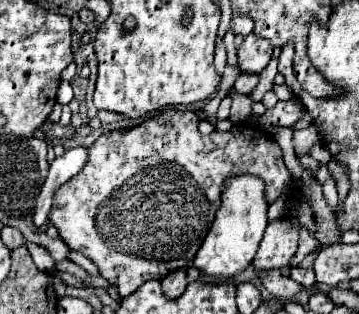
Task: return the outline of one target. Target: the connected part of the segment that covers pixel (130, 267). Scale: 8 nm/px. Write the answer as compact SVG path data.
M165 110L153 118L147 118L143 124L135 126L135 128L125 128L125 130L113 130L113 132L107 132L103 134L101 138L97 138L89 148L87 148L87 164L83 166L83 170L79 174L75 174L71 180L67 180L65 184L61 184L55 194L53 194L53 206L51 206L51 212L49 212L49 224L53 224L57 230L59 230L59 236L61 240L71 248L71 250L77 250L81 252L83 256L87 256L89 260L93 260L97 266L99 266L99 272L101 276L113 284L119 292L119 296L129 296L131 292L137 292L137 288L141 284L145 284L147 280L159 280L163 276L167 276L167 272L173 272L175 268L183 268L183 266L189 266L197 254L197 250L201 248L203 244L203 238L205 234L209 232L209 226L213 222L213 216L219 208L219 202L221 202L221 186L227 178L231 176L239 176L239 174L253 174L253 176L259 176L263 178L265 182L265 196L267 196L267 202L273 204L283 192L287 192L287 188L291 188L291 172L285 168L285 162L283 162L283 156L281 156L281 148L279 144L269 138L265 132L261 130L253 130L249 126L233 126L229 132L211 132L209 136L201 136L197 132L197 116L195 112L191 110Z

